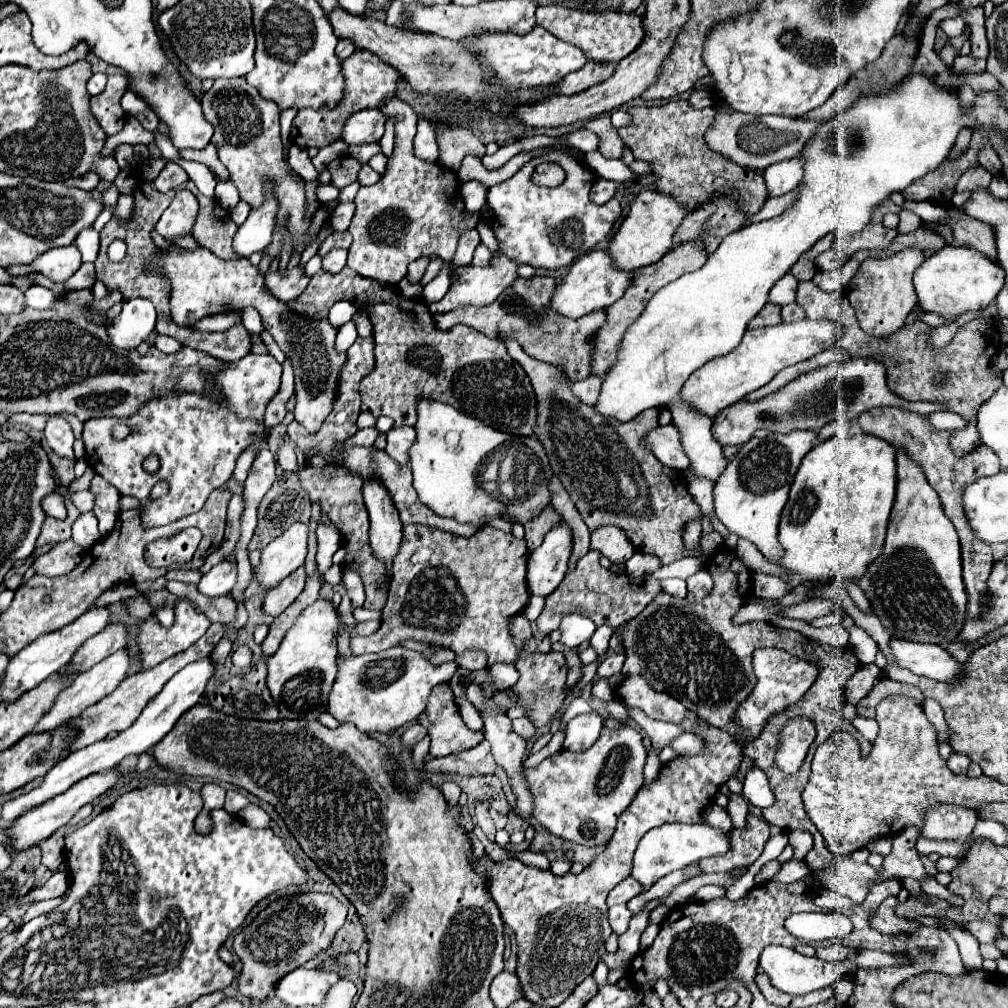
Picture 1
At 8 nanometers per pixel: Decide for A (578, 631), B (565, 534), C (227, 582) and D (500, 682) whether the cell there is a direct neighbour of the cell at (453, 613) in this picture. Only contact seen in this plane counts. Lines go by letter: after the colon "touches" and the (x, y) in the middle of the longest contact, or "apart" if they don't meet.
A: apart
B: touches (526, 575)
C: apart
D: touches (502, 663)

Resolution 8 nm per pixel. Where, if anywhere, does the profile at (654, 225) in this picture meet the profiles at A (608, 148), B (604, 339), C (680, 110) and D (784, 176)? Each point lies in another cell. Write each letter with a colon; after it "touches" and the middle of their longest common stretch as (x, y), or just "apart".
A: apart
B: touches (656, 261)
C: touches (674, 198)
D: apart

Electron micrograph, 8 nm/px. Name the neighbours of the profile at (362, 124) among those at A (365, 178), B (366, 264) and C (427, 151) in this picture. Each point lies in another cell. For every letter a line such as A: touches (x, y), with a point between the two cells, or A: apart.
A: apart
B: touches (383, 111)
C: apart

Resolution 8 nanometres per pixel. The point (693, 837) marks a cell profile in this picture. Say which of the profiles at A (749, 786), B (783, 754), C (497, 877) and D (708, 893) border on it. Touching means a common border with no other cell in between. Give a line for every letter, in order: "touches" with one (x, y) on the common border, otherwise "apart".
A: apart
B: apart
C: touches (653, 828)
D: apart

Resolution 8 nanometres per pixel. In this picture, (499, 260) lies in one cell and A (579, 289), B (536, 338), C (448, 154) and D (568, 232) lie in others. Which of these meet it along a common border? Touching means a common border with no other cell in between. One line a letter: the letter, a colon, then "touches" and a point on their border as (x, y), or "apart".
A: apart
B: touches (478, 305)
C: apart
D: touches (499, 246)

